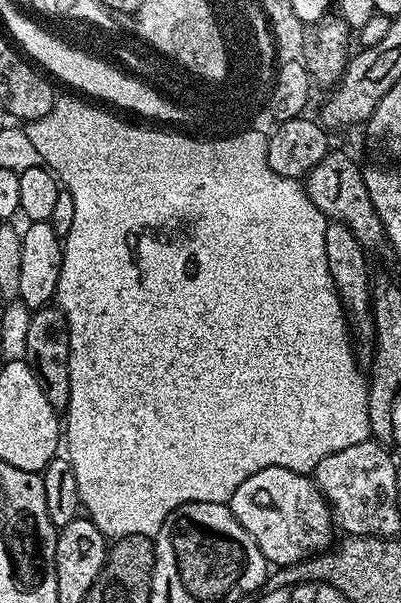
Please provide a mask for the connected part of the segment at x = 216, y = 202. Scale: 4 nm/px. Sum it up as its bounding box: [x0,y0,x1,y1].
[24,96,372,539]

